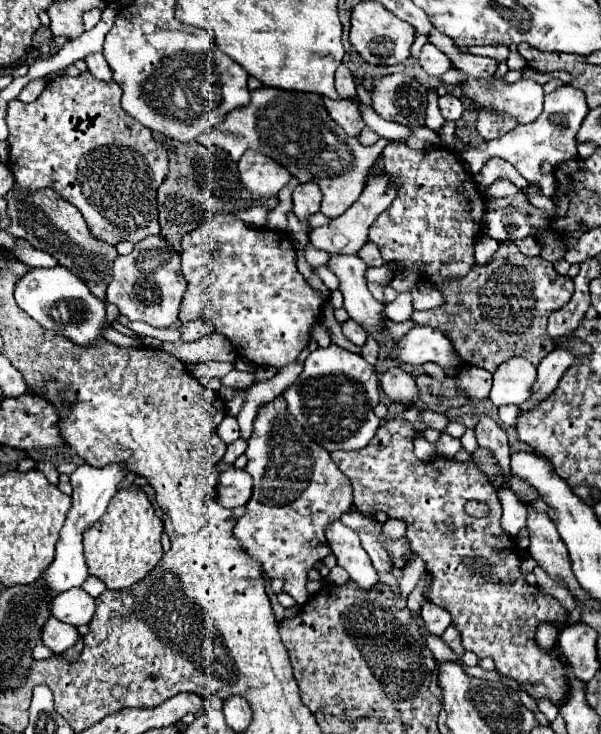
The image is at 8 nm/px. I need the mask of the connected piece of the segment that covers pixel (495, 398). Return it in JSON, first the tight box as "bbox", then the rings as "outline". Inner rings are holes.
{"bbox":[492,357,536,405],"outline":[[[512,357],[494,371],[492,403],[522,405],[530,397],[530,387],[536,381],[536,367],[522,357]]]}

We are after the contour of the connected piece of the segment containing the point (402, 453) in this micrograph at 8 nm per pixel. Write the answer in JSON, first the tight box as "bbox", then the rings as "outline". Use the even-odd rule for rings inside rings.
{"bbox":[332,417,570,707],"outline":[[[394,417],[394,419],[386,421],[386,425],[378,427],[374,439],[372,439],[366,447],[358,449],[358,451],[334,451],[334,453],[332,453],[334,463],[338,463],[340,471],[342,471],[342,473],[350,479],[350,483],[352,483],[352,489],[354,489],[354,505],[356,505],[360,511],[368,511],[368,513],[384,511],[390,519],[400,519],[400,521],[404,519],[404,523],[406,523],[406,539],[410,542],[411,551],[424,561],[426,571],[432,575],[432,583],[430,583],[430,589],[428,589],[428,599],[430,599],[432,603],[436,603],[438,607],[446,609],[446,611],[452,615],[452,623],[454,623],[456,629],[460,631],[464,649],[476,653],[480,659],[482,659],[482,657],[492,657],[494,663],[496,663],[496,671],[498,671],[502,677],[508,677],[508,679],[518,681],[520,687],[538,685],[538,689],[526,689],[528,695],[530,695],[532,699],[536,699],[536,701],[538,701],[538,699],[550,699],[550,701],[558,707],[558,703],[562,703],[562,699],[566,699],[566,669],[562,667],[560,653],[554,651],[554,649],[548,649],[548,651],[540,649],[540,647],[536,645],[536,639],[534,639],[534,637],[536,637],[536,629],[538,629],[540,623],[552,623],[552,625],[556,625],[556,629],[560,631],[562,627],[566,627],[570,613],[568,613],[556,599],[550,599],[550,595],[546,595],[542,589],[538,589],[536,585],[526,583],[526,579],[524,579],[524,575],[522,575],[522,571],[520,571],[522,559],[520,559],[520,555],[516,553],[516,545],[514,545],[514,541],[510,539],[510,535],[508,535],[504,529],[500,529],[502,505],[500,505],[498,495],[496,495],[496,489],[494,489],[494,485],[488,481],[486,473],[484,473],[482,469],[478,469],[474,461],[456,461],[456,459],[446,459],[446,457],[434,457],[434,459],[430,459],[430,461],[422,461],[422,459],[418,459],[418,457],[414,455],[412,437],[414,437],[414,427],[412,427],[412,423],[406,421],[406,419],[402,419],[402,417]],[[470,499],[476,499],[476,501],[480,501],[480,503],[486,503],[492,513],[490,513],[488,517],[482,517],[482,519],[470,517],[470,515],[464,511],[464,505],[466,505],[466,501],[470,501]]]}

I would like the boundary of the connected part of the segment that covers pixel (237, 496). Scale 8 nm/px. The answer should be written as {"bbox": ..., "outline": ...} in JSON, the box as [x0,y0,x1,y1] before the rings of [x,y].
{"bbox":[216,467,252,509],"outline":[[[230,467],[228,471],[220,473],[220,483],[216,487],[218,503],[222,507],[234,509],[248,503],[252,495],[252,479],[244,469]]]}

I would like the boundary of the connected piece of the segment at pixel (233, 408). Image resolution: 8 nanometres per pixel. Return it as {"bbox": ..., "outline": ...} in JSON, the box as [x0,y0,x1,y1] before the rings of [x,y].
{"bbox":[227,389,243,417],"outline":[[[235,389],[235,396],[232,400],[227,402],[228,415],[237,417],[243,403],[243,389]]]}

